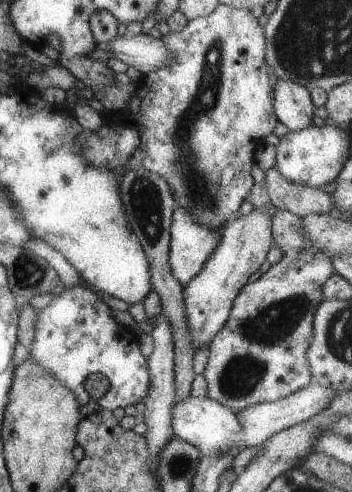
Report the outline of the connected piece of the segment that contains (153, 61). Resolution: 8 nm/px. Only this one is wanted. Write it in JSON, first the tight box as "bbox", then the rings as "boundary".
{"bbox":[96,30,172,75],"boundary":[[[127,30],[123,36],[117,35],[110,42],[96,47],[102,47],[104,51],[112,53],[114,59],[120,60],[128,67],[134,67],[142,75],[158,71],[172,63],[170,49],[164,45],[162,38],[154,39],[149,34],[134,35]]]}

